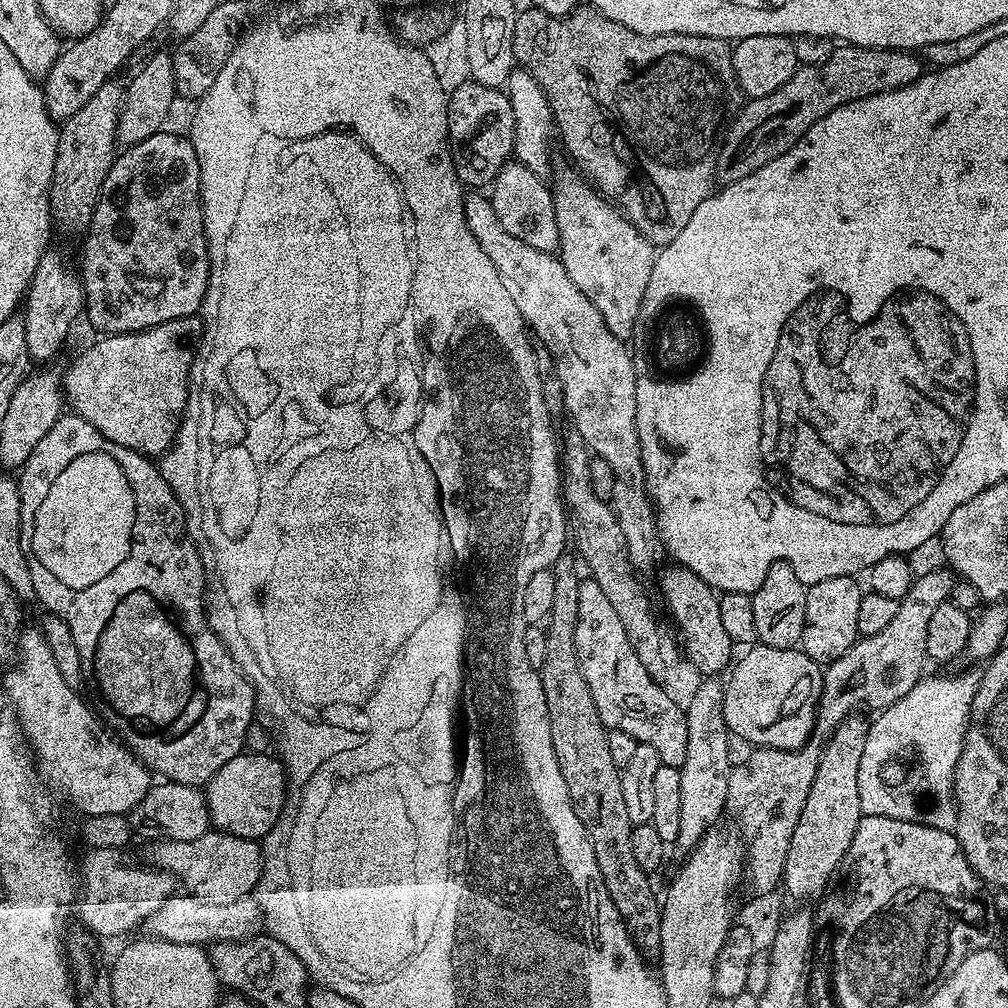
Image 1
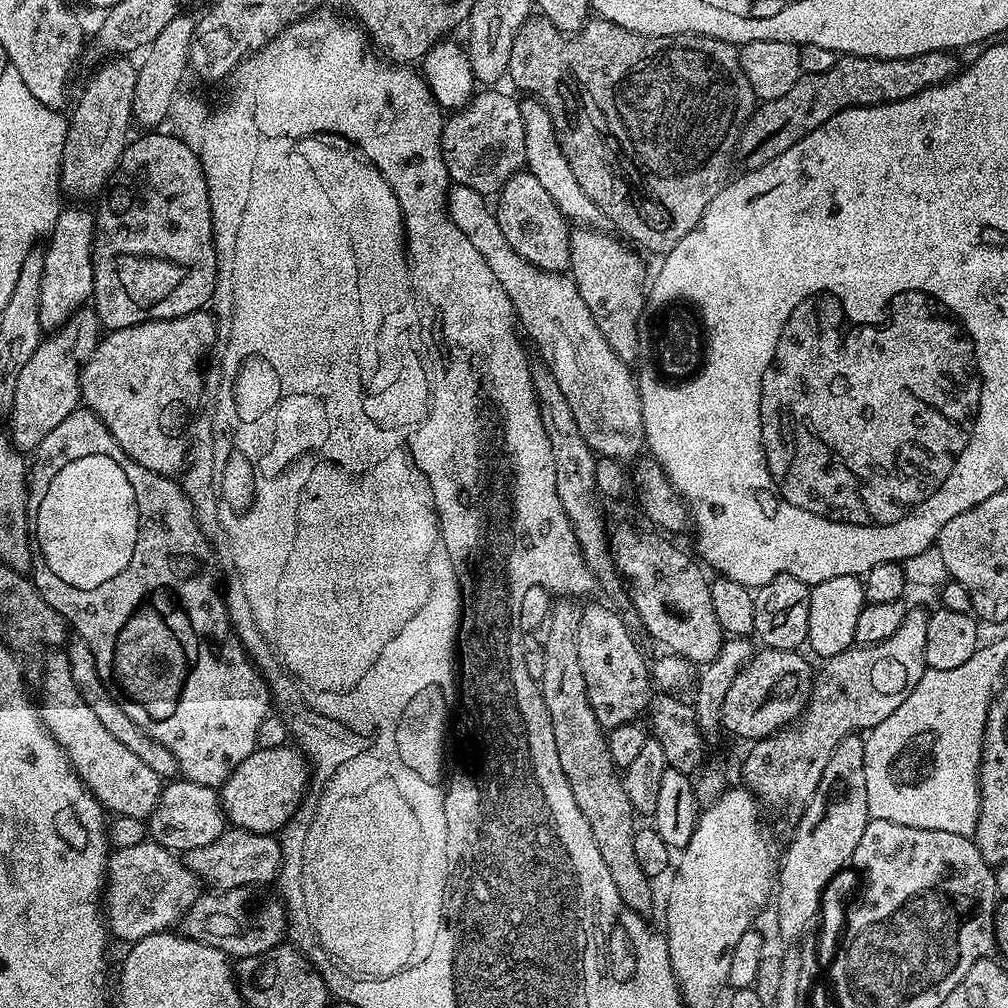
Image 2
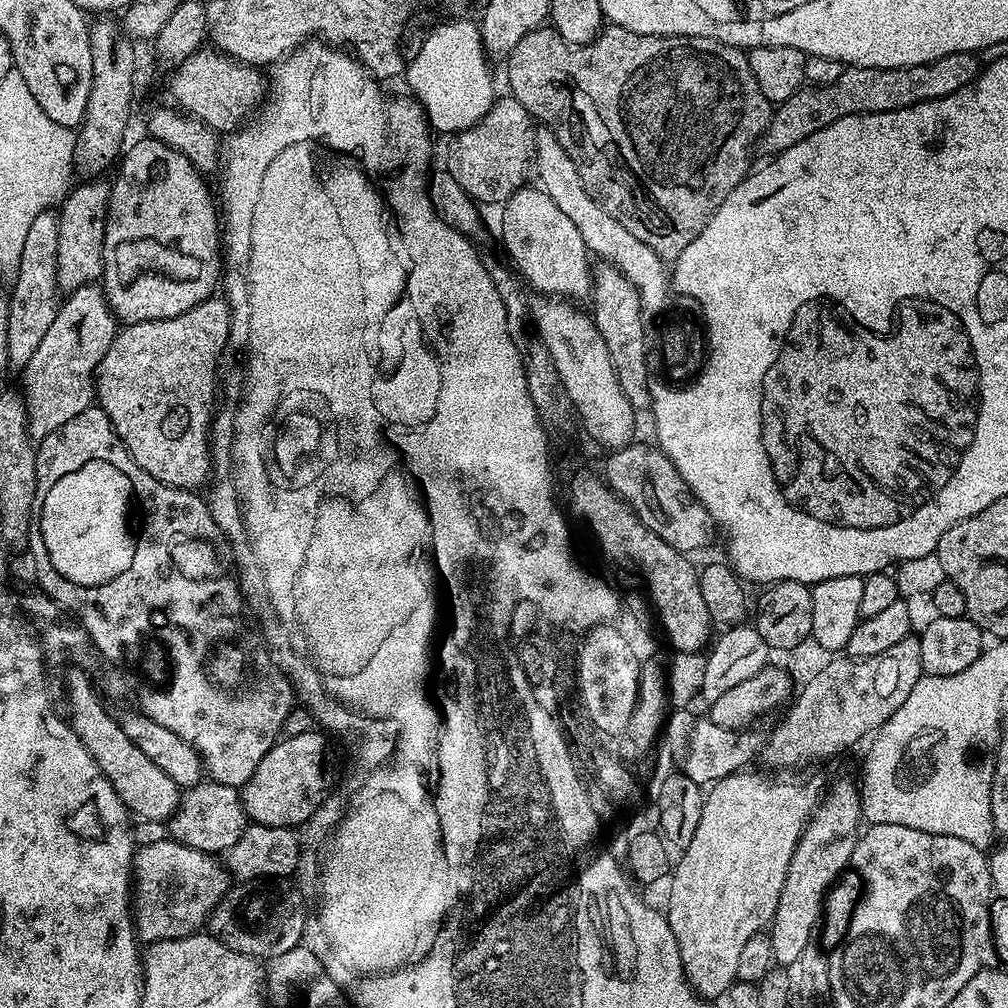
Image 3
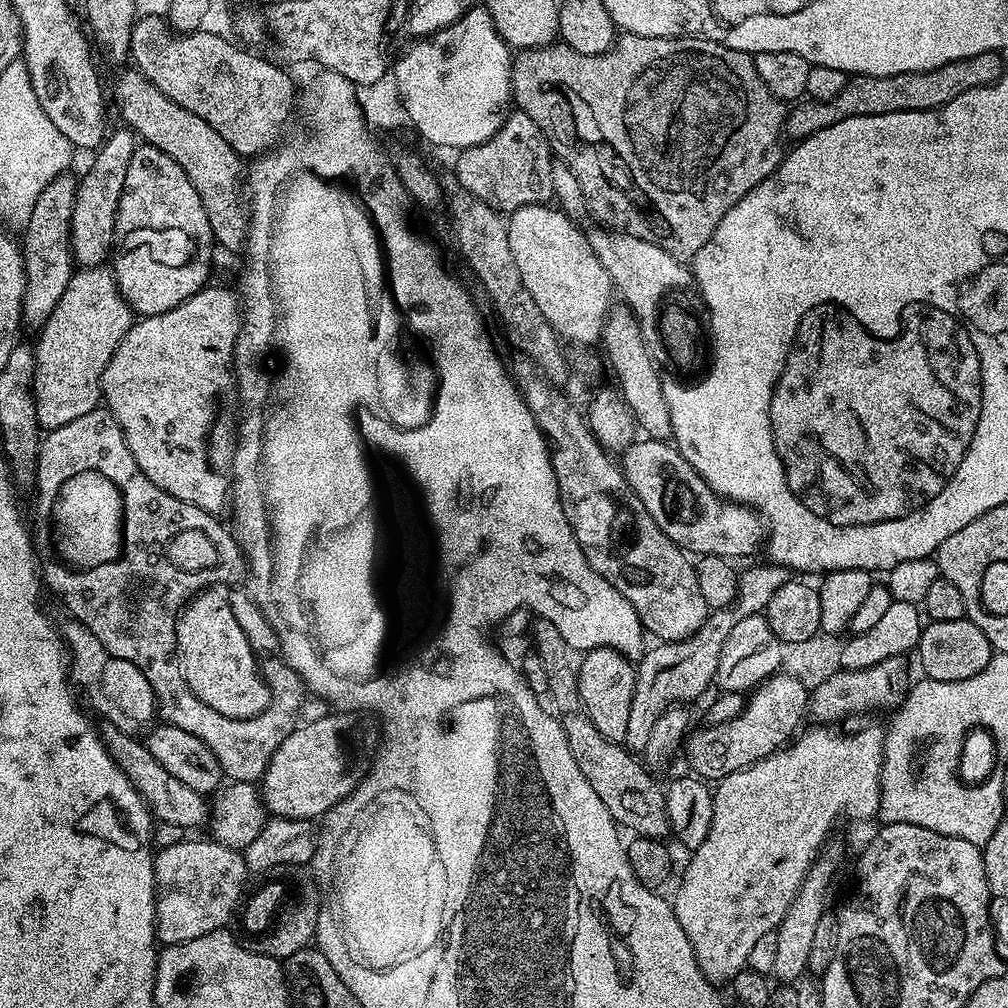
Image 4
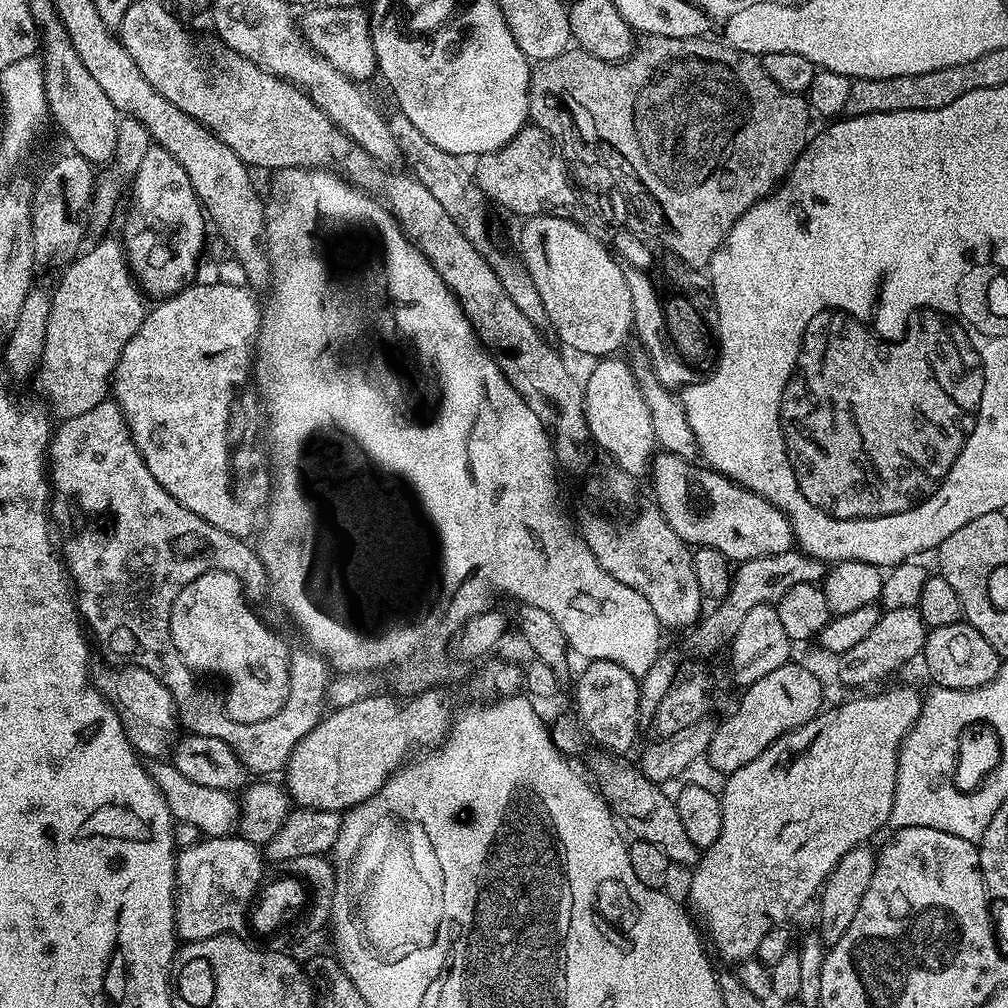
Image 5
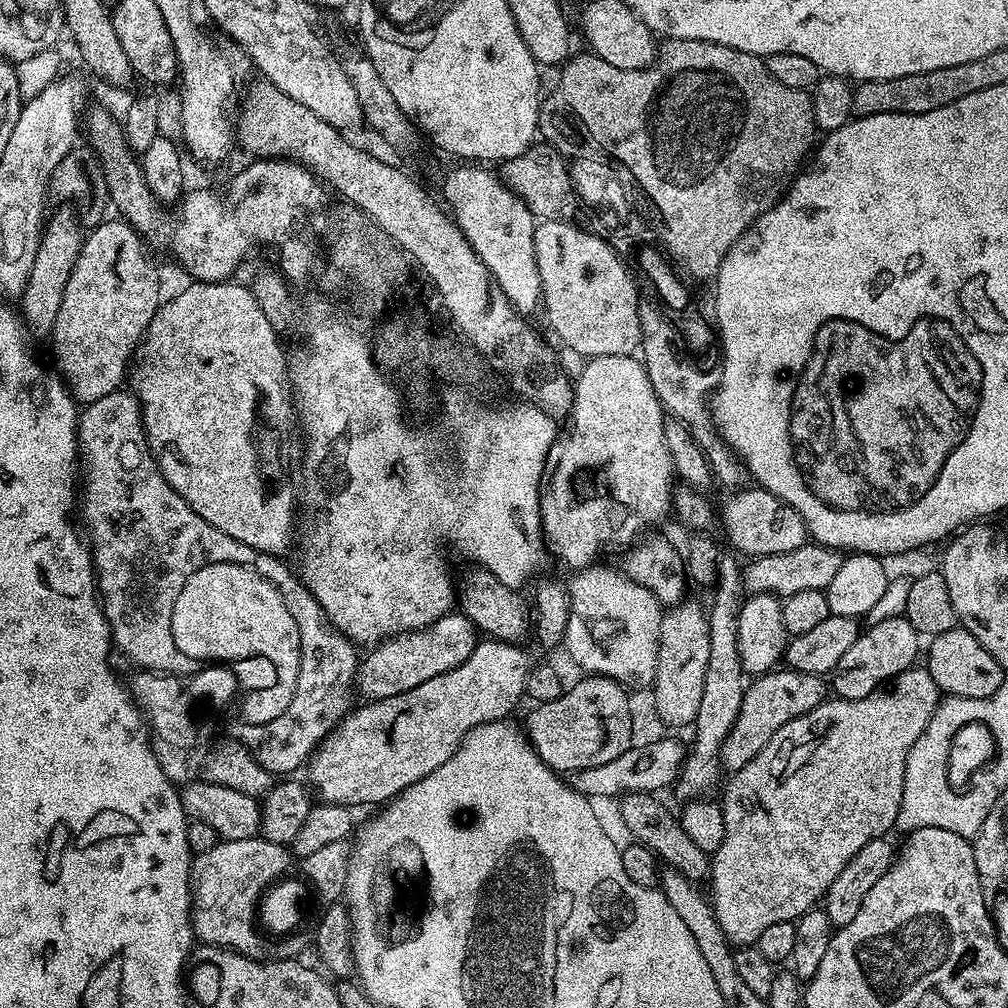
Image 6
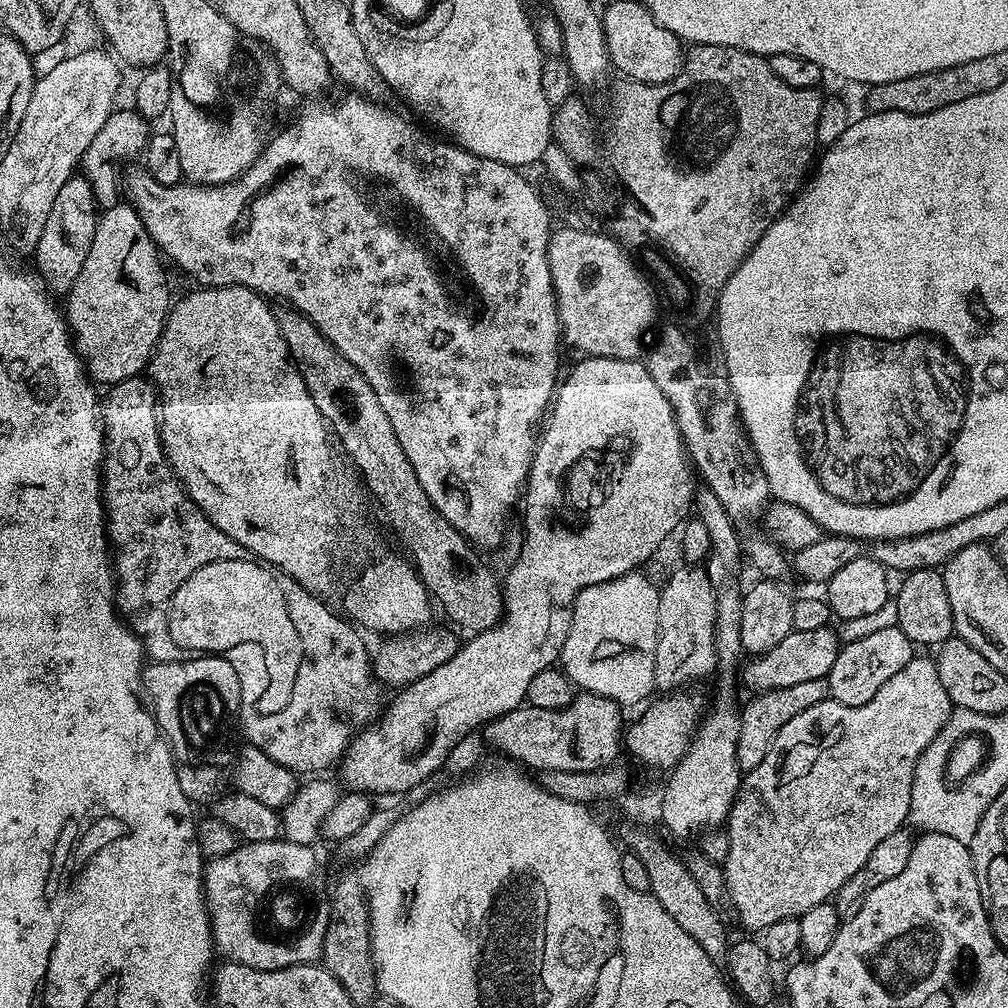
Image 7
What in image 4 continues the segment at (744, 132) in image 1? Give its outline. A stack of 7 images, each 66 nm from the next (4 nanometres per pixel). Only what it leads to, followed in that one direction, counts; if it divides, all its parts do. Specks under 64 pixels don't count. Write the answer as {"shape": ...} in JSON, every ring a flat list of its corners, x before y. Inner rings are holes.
{"shape":[[983,52,982,54,978,54,977,56,971,56,970,58,966,58,965,60,959,60,958,62,950,62,946,66,942,66,941,68,935,68,934,70,926,70,925,72,903,72,902,74,890,74,889,76,853,76,849,79,848,85,842,90,842,94,838,94,838,98,834,98,833,100,814,100,809,99,807,101,808,104,804,104,805,102,800,102,795,105,796,108,787,113,786,119,784,121,784,131,790,137,793,136,793,141,799,142,801,140,805,140,807,136,810,134,814,134,818,130,822,130,826,126,834,126,834,122,842,122,846,118,850,118,851,116,877,116,878,114,894,114,895,112,913,112,914,110,930,110,931,108,941,108,942,106,946,106,946,102,954,102,954,98,958,98,958,94,966,94,966,90,974,90,975,88,981,88,982,86,986,86,987,84,995,84,996,79,1004,73,1006,70,1006,64,1004,64,1005,57,1001,55,999,52]]}

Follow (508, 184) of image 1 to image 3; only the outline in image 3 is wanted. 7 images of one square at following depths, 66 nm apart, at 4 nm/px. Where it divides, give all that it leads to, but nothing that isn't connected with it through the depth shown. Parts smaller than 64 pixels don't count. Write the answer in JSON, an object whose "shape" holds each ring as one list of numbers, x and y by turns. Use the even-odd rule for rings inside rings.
{"shape":[[525,186,513,193,499,211,501,211,500,236,504,239,505,250,508,251,507,259,525,281,528,279,540,291,537,293,548,298,587,297,591,293,594,272,591,267,588,269,588,259,590,259,588,247,582,242,582,234,578,234,574,222,570,222,570,218,566,218,566,214,558,210,558,205,552,201,550,194,546,194,539,186,533,188]]}

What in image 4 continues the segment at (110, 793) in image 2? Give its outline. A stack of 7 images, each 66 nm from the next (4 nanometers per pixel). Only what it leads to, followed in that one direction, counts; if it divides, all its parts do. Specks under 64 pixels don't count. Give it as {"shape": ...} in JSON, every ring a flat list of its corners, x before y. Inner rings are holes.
{"shape":[[113,726,105,727,102,736,108,745,108,751,119,762,120,769,128,775,130,782,140,792,140,797,147,802,148,807,152,809,153,817,159,823,182,826,189,830,195,830,199,824,209,823,209,801,201,793,186,786,186,782,174,778,174,774,170,774,170,770,166,770,166,766,162,766,162,762,158,762,154,754,150,754,147,743,141,742,137,737,127,736]]}

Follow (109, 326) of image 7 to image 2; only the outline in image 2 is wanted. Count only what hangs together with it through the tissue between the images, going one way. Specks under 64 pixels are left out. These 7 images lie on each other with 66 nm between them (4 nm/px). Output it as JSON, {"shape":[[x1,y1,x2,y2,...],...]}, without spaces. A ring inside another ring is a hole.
{"shape":[[85,306,75,312,61,328,45,335,41,339,38,350,34,350,34,354,30,354,30,362,26,362,18,374,18,386,14,390,14,402,10,409,12,421,6,425,13,444,21,452,25,454,35,453,37,446,42,442,42,438,46,438,46,434,50,434,50,430,54,430,54,426,58,426,58,422,66,422,66,418,70,418,70,414,81,407,80,369,92,357,94,350,100,345,101,339,102,325,96,309]]}

